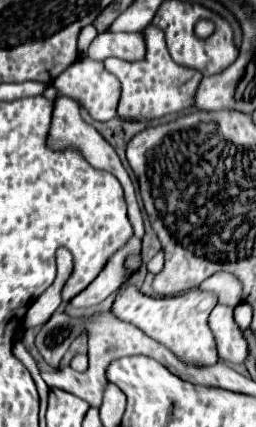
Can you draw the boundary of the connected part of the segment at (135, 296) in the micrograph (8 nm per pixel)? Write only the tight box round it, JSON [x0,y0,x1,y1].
[112,287,218,365]

